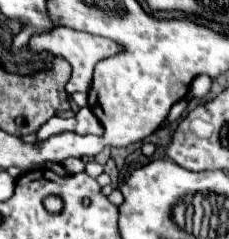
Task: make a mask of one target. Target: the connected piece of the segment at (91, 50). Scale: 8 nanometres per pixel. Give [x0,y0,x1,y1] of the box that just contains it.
[29,28,121,94]

